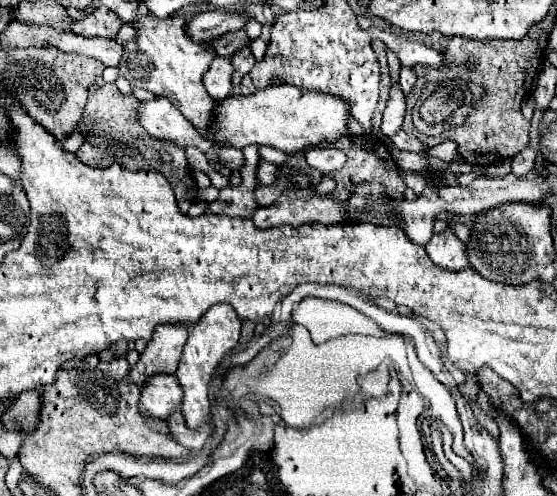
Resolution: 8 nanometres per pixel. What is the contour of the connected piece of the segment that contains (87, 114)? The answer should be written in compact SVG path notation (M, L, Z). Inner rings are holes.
M112 83L92 85L90 93L88 93L88 103L86 103L86 109L84 109L84 117L78 125L78 129L86 133L86 141L76 151L76 157L90 167L106 169L112 163L112 159L106 157L106 147L112 145L112 143L132 143L140 151L140 155L158 155L160 153L160 143L164 143L164 141L158 141L158 139L150 137L144 131L144 127L138 123L136 115L134 115L134 107L138 107L138 103L140 101L134 95L122 95L118 91L118 87L112 85Z

